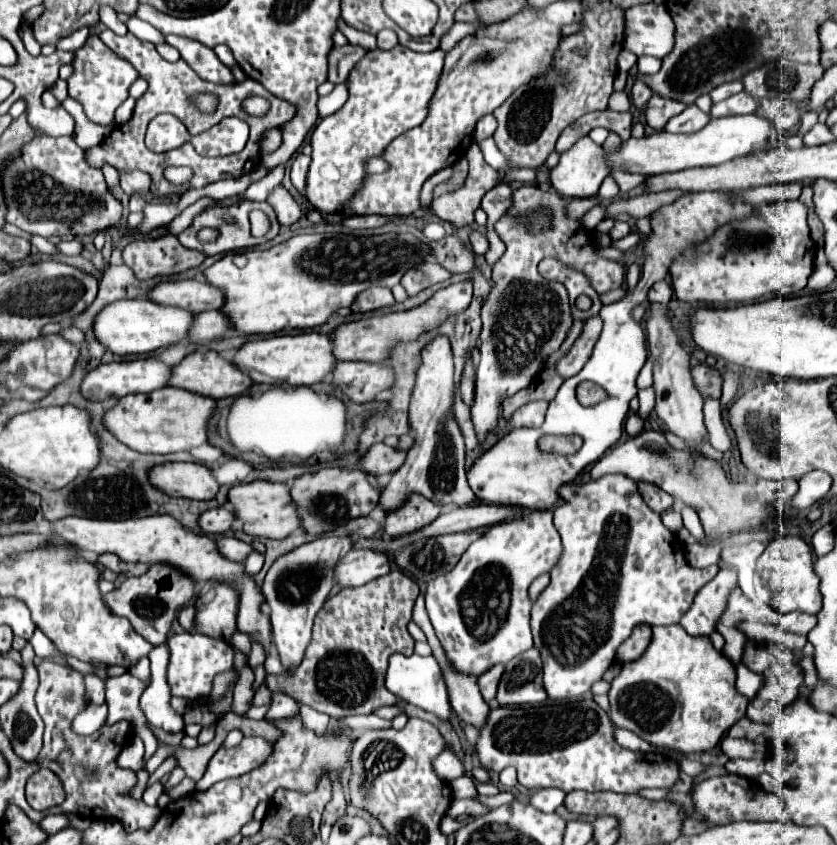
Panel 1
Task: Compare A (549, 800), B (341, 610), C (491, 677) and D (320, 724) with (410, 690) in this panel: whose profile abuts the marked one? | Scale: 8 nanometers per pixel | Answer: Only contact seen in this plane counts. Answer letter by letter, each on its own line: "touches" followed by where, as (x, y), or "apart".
A: apart
B: touches (386, 672)
C: apart
D: apart

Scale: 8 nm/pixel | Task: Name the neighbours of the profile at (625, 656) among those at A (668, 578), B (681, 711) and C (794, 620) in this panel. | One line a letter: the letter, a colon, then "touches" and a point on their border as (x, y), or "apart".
A: touches (630, 635)
B: touches (644, 650)
C: apart

